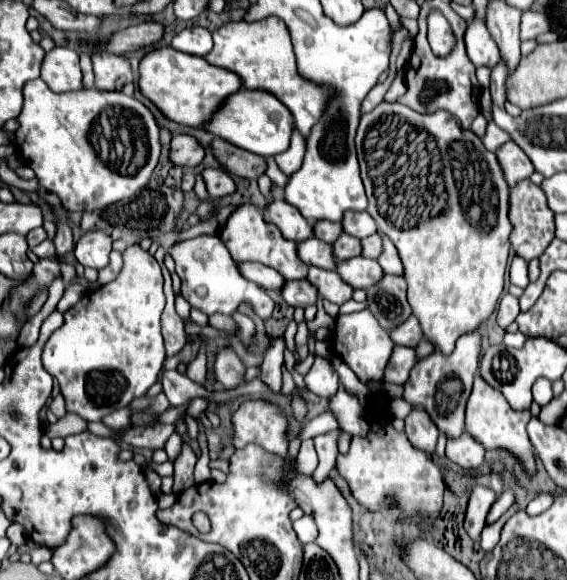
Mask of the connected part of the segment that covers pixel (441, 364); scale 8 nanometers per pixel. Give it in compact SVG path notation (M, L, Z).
M480 329L462 335L456 341L456 349L450 355L434 351L432 355L420 359L410 371L408 381L404 383L404 399L412 405L426 409L440 431L450 437L458 437L464 431L464 405L472 391L472 379L478 371L482 357L482 333Z

